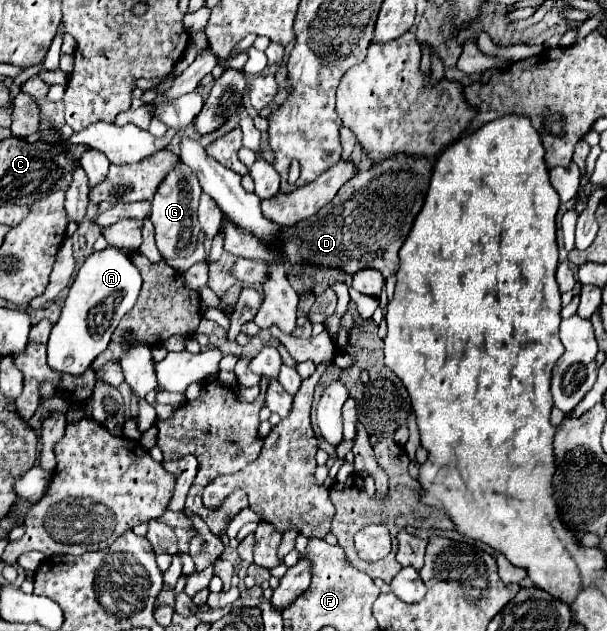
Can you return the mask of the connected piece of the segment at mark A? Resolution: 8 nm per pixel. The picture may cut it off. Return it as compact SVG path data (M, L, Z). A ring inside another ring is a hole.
M110 246L102 252L94 252L78 270L78 276L64 302L60 320L52 328L48 340L48 366L56 372L72 376L84 374L96 356L106 350L110 340L108 336L112 336L120 318L134 306L140 286L140 272L126 254Z

